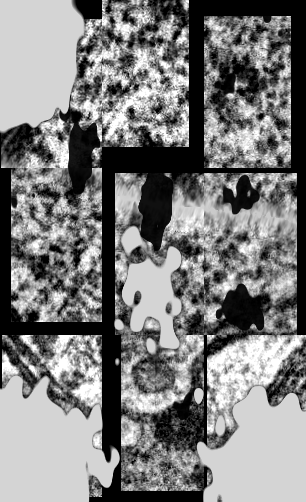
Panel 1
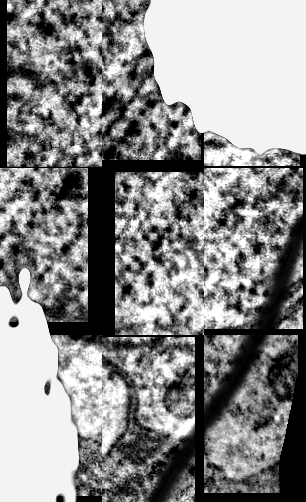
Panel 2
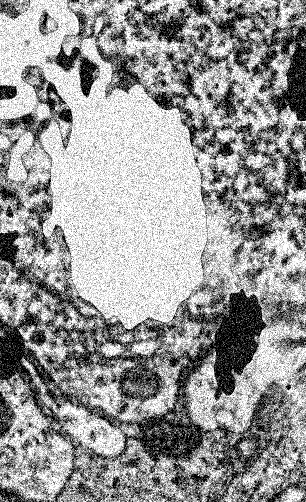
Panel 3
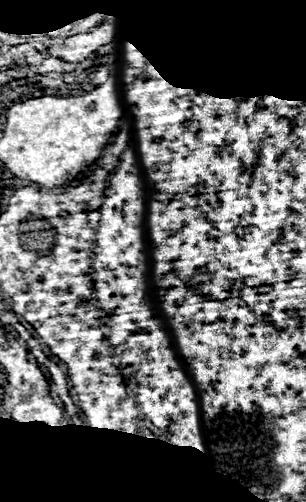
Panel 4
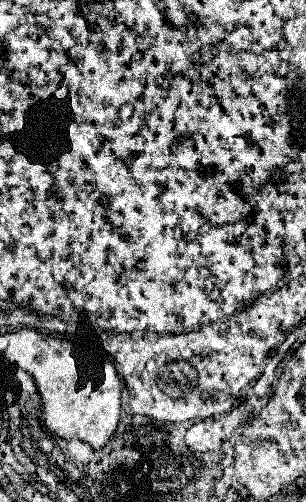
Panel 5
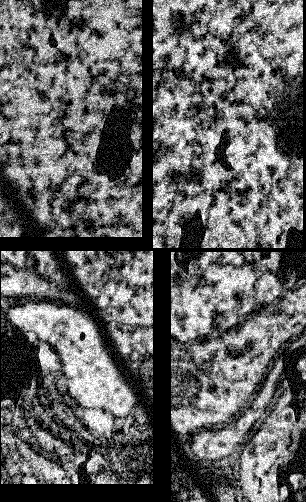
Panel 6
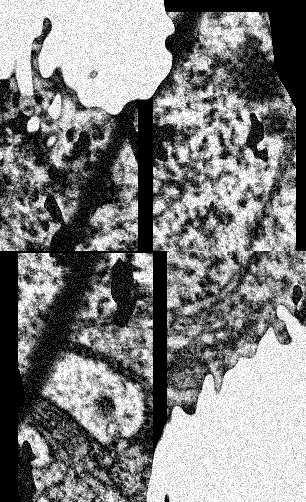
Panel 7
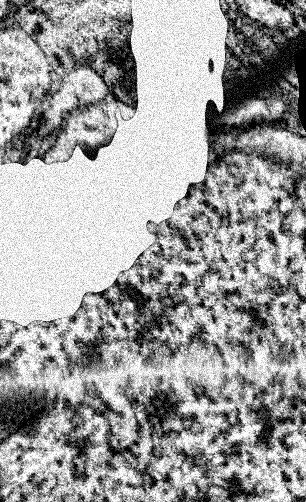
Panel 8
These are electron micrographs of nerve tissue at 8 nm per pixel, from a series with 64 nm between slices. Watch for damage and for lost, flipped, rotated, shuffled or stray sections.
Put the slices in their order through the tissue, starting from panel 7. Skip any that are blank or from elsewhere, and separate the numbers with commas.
7, 3, 1, 8, 4, 2, 5, 6

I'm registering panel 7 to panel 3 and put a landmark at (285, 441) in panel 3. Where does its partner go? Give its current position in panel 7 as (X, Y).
(65, 469)

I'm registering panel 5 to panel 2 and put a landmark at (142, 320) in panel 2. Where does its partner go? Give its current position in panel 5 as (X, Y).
(112, 304)

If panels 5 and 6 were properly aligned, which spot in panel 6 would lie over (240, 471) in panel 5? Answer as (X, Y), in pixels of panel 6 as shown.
(241, 483)

